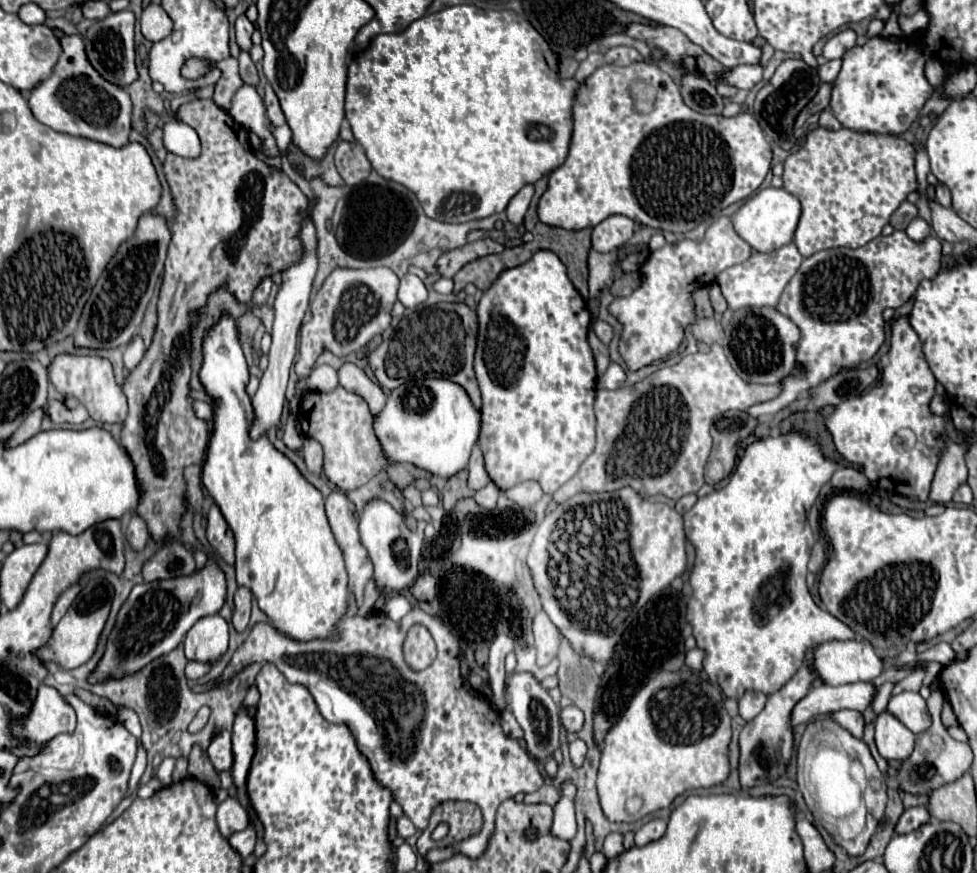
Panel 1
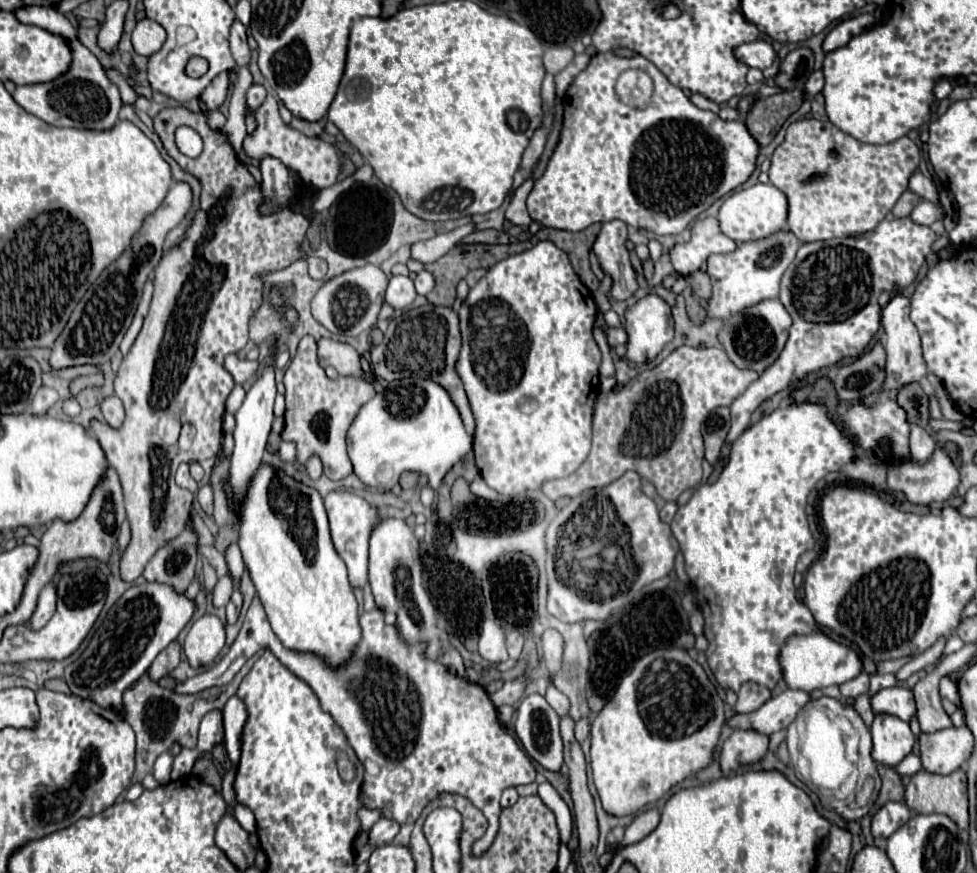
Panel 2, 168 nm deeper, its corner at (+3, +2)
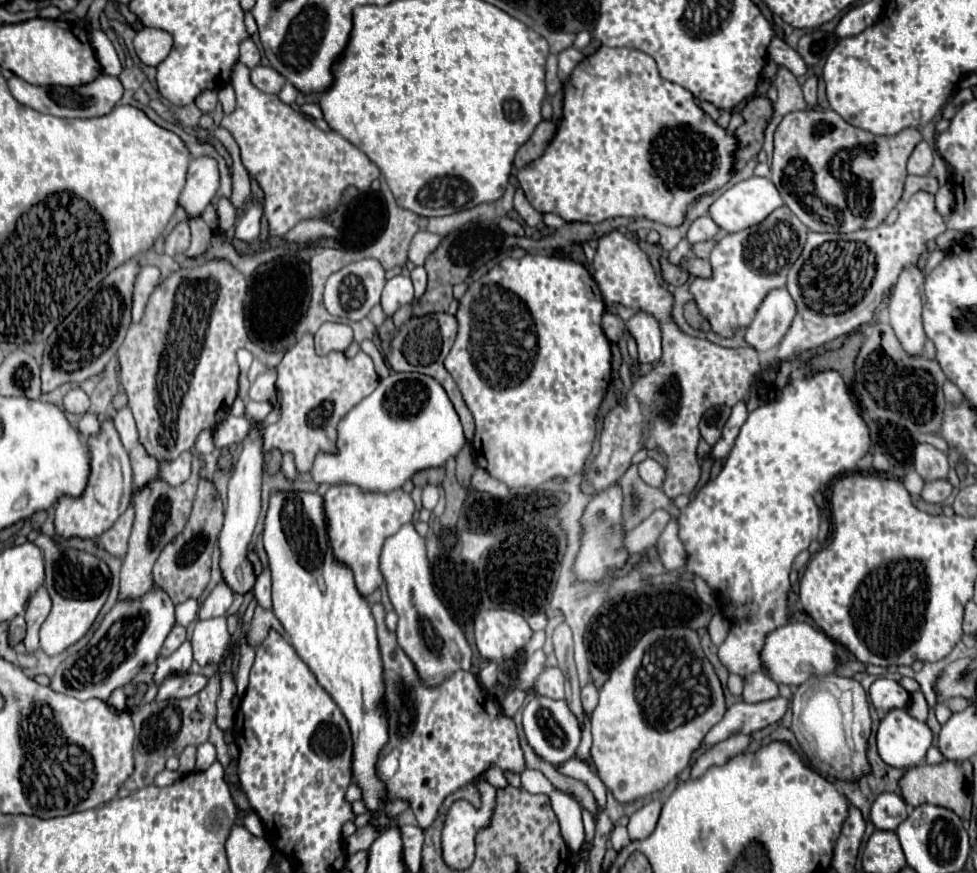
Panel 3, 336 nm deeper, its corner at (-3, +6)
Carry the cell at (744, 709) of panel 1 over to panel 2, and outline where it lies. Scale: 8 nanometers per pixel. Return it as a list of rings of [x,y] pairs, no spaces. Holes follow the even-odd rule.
[[[746,683],[740,687],[738,691],[738,703],[736,703],[736,711],[738,713],[754,713],[758,711],[768,699],[772,697],[772,693],[758,683]]]

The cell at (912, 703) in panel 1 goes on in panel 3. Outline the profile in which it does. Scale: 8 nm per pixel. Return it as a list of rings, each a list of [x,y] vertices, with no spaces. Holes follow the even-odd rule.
[[[880,677],[870,685],[870,701],[876,707],[876,711],[890,711],[890,709],[902,709],[910,701],[910,693],[894,679]]]

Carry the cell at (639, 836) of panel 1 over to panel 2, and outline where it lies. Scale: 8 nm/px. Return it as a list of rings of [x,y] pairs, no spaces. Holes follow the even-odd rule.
[[[650,809],[642,815],[638,815],[628,827],[626,827],[626,835],[624,835],[624,845],[632,845],[642,841],[646,835],[650,835],[660,823],[660,813],[656,809]]]

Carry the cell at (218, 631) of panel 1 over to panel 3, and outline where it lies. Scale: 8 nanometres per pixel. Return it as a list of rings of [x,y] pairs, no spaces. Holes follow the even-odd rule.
[[[226,617],[196,621],[190,641],[194,649],[194,661],[198,665],[220,663],[230,643],[230,633],[226,629]]]

